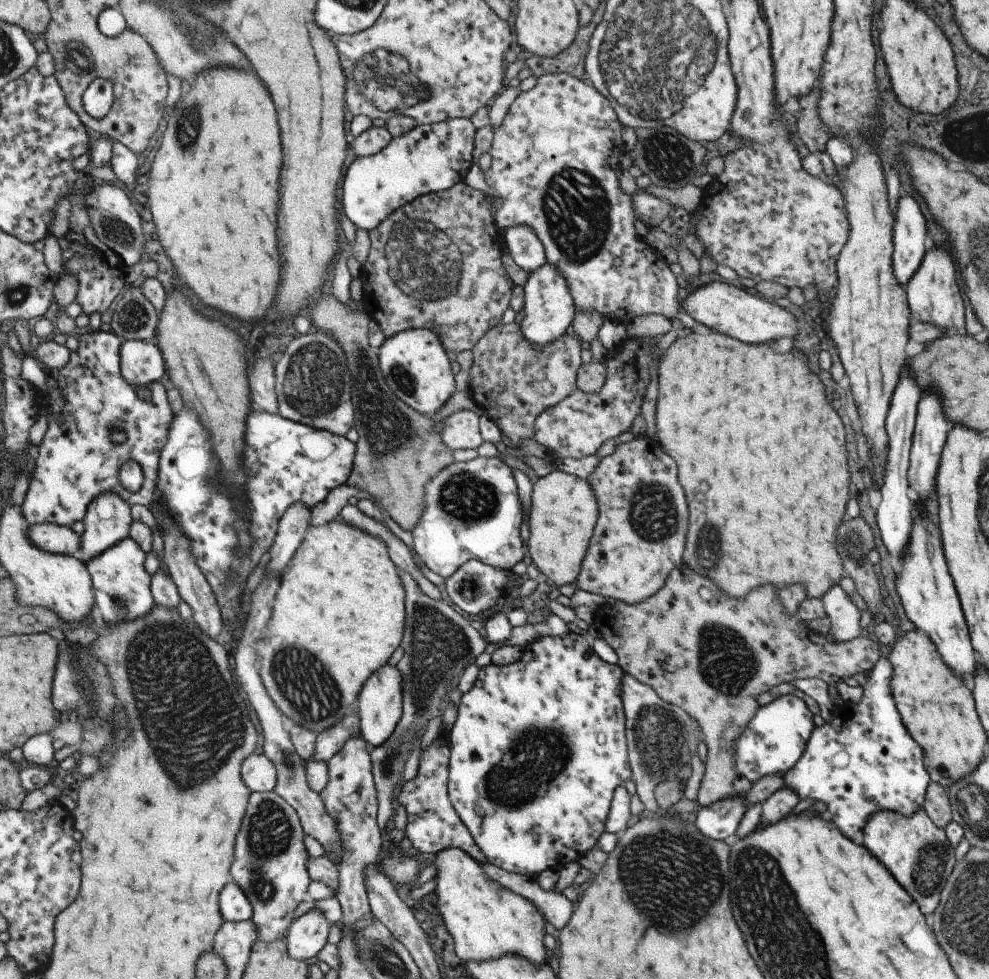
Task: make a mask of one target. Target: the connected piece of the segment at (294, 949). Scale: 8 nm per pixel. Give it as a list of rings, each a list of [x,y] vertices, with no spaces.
[[[318,908],[309,910],[301,918],[294,920],[284,936],[290,955],[297,960],[311,962],[327,946],[332,923]]]

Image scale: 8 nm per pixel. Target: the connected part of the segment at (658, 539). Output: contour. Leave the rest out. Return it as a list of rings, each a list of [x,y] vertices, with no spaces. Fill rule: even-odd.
[[[635,436],[603,457],[587,480],[598,504],[598,515],[576,588],[628,605],[637,604],[655,594],[669,571],[681,562],[687,506],[677,482],[675,462],[661,450],[657,440]]]

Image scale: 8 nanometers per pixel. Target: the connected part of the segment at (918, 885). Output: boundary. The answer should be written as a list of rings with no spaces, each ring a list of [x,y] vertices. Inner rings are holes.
[[[922,808],[911,816],[883,810],[874,812],[866,820],[862,835],[862,845],[891,872],[899,886],[903,886],[903,890],[918,904],[919,910],[931,914],[939,904],[940,892],[956,863],[955,847],[947,840],[944,829],[937,828]]]

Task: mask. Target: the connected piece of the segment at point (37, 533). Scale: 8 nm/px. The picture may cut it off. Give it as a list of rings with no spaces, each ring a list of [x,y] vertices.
[[[58,524],[31,525],[29,538],[33,544],[53,554],[79,555],[82,550],[82,535]]]

